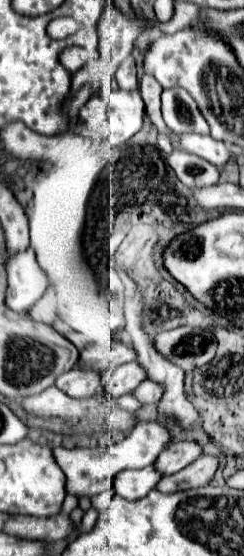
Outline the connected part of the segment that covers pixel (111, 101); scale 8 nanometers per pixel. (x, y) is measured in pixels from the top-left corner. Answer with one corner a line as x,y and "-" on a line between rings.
112,89
108,93
108,139
114,145
126,143
142,127
144,101
138,91

